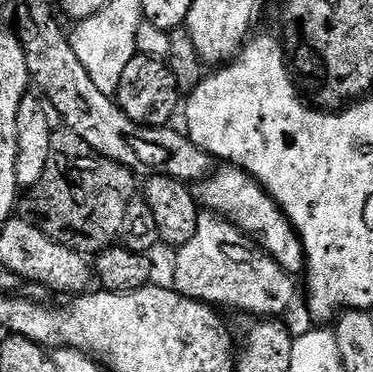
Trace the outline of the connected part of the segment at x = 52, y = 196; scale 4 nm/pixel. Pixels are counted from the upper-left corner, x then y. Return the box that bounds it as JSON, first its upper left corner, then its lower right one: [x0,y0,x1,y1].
[27,135,138,254]

